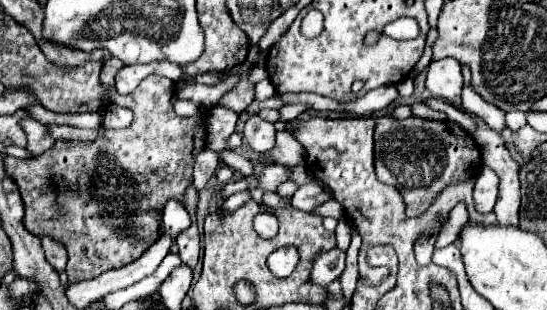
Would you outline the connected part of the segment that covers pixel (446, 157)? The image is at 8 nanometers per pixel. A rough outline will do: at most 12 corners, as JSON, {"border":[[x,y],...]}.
{"border":[[375,118],[375,170],[419,216],[481,154],[457,122]]}

